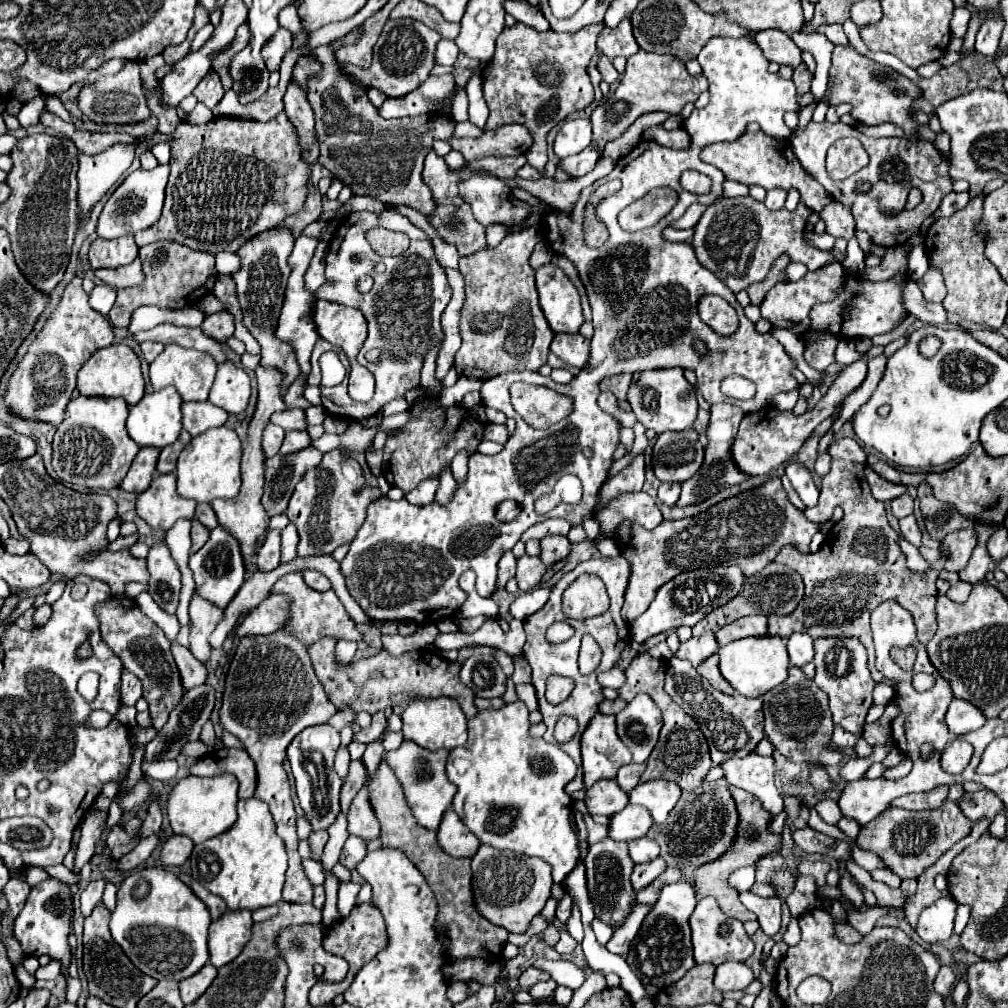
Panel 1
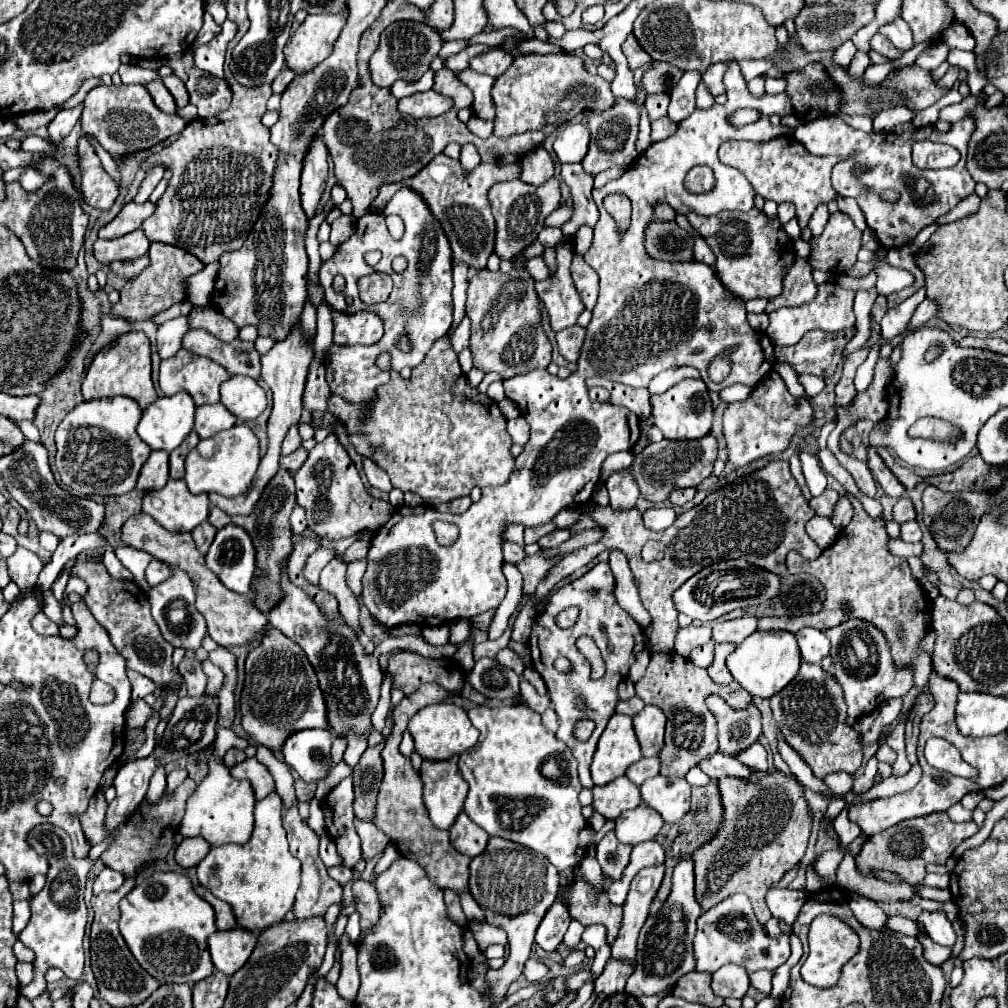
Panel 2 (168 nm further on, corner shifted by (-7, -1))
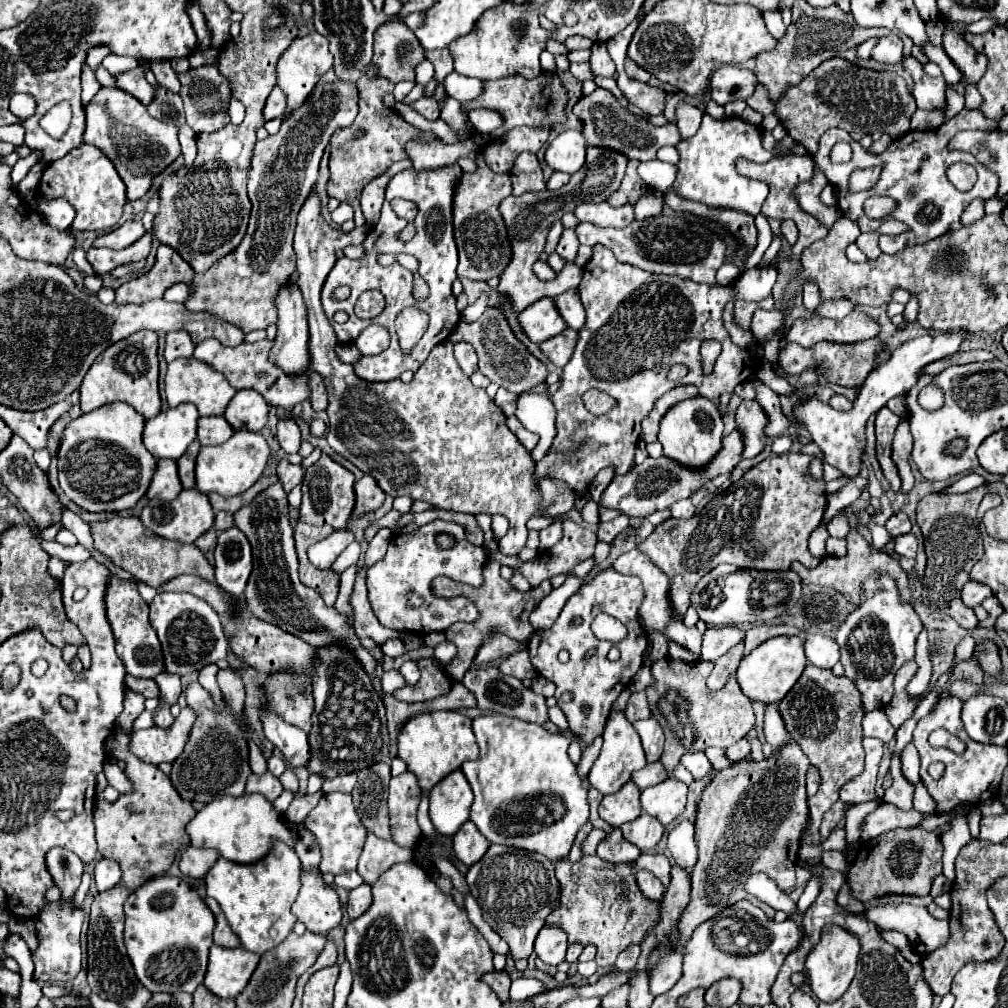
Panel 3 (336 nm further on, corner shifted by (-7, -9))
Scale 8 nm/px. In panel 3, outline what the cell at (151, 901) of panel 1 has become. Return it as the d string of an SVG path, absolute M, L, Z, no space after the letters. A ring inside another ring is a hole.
M154 877L124 903L124 945L138 981L152 993L194 993L204 981L215 917L204 899L178 877Z

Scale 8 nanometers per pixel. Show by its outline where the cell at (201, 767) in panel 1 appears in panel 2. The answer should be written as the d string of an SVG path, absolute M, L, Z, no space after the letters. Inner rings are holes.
M246 759L244 763L230 769L236 779L248 779L256 791L256 799L264 799L268 793L274 791L274 779L270 771L256 759Z

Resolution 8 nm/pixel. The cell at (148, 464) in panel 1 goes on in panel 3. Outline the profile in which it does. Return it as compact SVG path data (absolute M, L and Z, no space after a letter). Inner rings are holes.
M158 459L156 473L150 481L150 487L146 491L148 499L162 499L162 501L172 501L178 493L182 491L182 485L178 481L178 469L176 461L170 459Z

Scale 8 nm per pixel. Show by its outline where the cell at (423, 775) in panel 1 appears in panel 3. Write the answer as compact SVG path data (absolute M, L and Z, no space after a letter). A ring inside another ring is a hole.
M456 769L430 789L430 819L434 829L444 837L452 837L468 819L470 805L470 783L464 773Z

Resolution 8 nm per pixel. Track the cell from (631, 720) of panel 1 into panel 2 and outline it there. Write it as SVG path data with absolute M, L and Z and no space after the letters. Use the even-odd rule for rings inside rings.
M644 707L634 715L634 731L642 747L644 757L656 757L664 745L664 723L666 717L658 707Z

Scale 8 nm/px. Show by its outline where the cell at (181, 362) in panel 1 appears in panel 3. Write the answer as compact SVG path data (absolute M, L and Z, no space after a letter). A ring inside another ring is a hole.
M178 359L168 363L168 371L166 371L166 379L164 379L166 387L166 401L170 407L176 407L180 403L194 403L198 407L200 415L224 415L224 409L228 405L228 401L234 397L234 389L230 387L230 383L226 381L226 377L222 377L222 373L210 369L210 365L192 359Z

